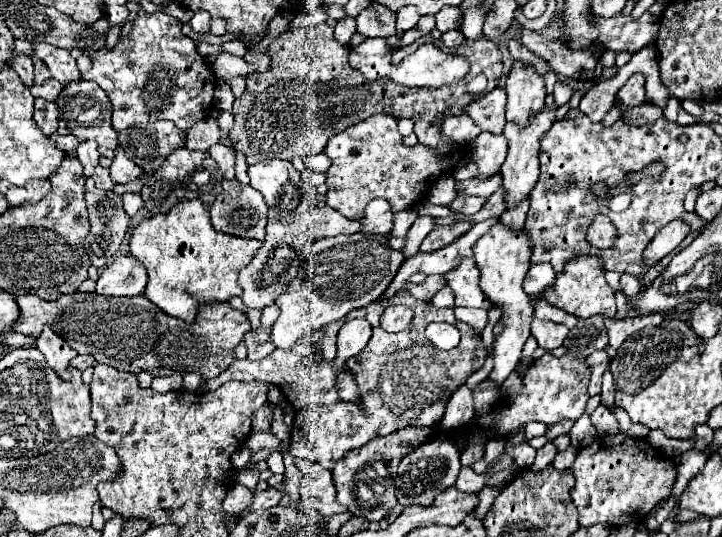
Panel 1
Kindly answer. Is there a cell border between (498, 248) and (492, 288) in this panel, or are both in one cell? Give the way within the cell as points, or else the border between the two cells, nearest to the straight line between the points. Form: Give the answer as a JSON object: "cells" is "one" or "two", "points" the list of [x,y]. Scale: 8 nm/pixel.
{"cells":"one","points":[[494,266]]}

